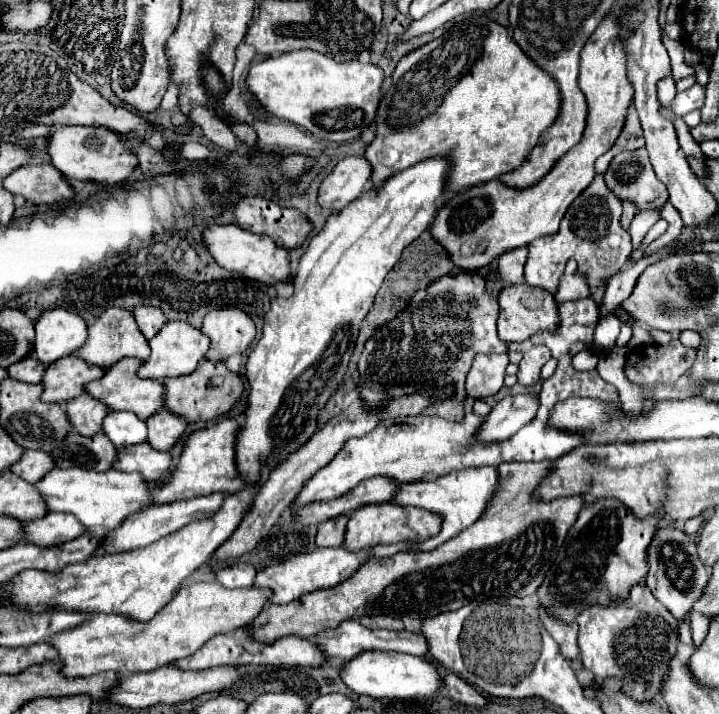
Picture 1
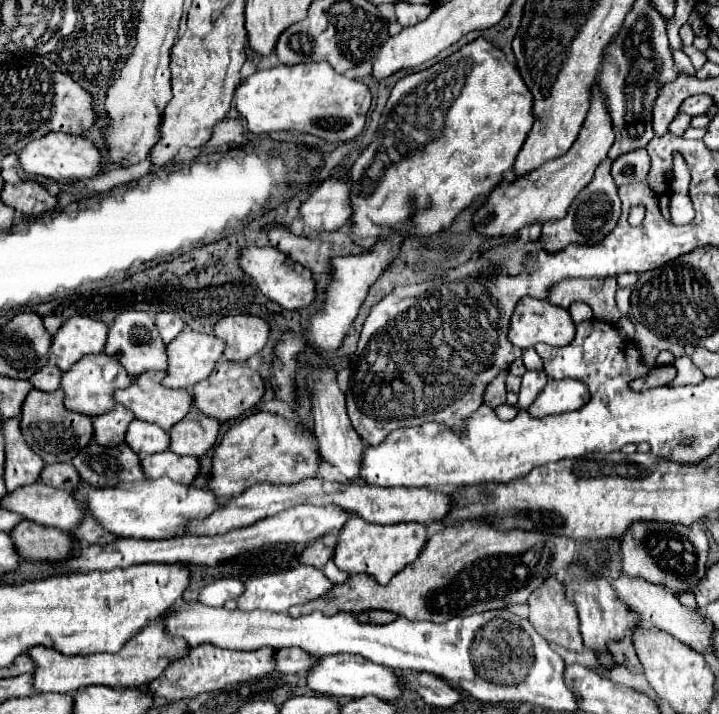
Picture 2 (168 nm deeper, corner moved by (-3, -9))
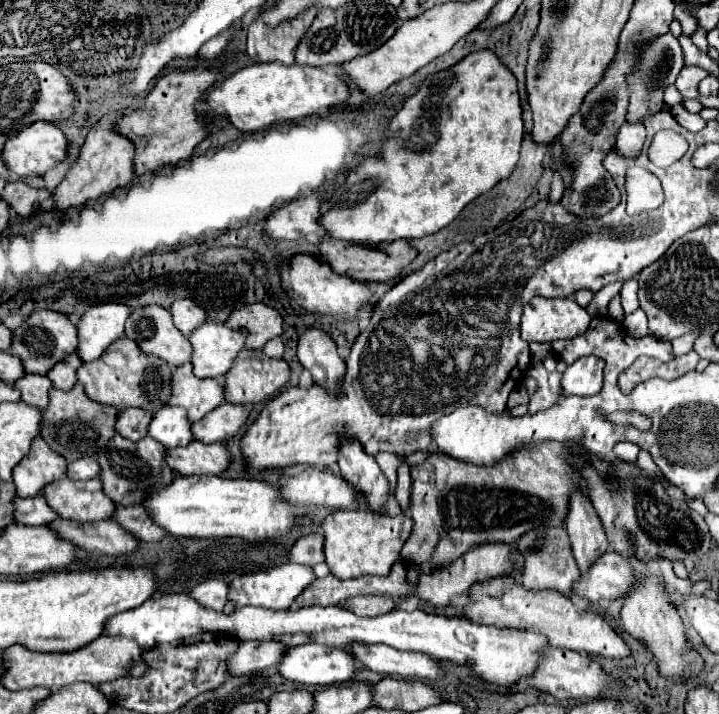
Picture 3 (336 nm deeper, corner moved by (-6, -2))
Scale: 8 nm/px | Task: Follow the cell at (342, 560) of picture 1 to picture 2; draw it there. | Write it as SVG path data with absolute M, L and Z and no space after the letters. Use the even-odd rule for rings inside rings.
M298 565L296 569L290 569L286 573L274 573L274 575L262 575L262 577L252 577L244 583L244 591L238 597L238 609L242 611L254 611L254 609L264 609L264 611L288 611L292 605L312 601L326 591L330 591L330 581L324 577L320 569L308 567L308 565Z

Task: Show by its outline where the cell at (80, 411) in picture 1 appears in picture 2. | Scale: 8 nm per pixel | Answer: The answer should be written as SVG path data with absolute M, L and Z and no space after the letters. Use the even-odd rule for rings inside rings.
M118 407L110 413L92 417L94 419L94 439L106 447L114 447L118 443L124 443L126 437L126 427L136 419L132 411L126 407Z

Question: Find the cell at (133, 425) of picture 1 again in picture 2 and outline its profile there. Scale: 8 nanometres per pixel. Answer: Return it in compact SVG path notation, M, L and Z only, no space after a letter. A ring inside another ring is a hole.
M136 419L130 423L128 433L126 433L126 443L140 455L152 455L152 453L162 453L170 447L170 435L156 423L140 421Z

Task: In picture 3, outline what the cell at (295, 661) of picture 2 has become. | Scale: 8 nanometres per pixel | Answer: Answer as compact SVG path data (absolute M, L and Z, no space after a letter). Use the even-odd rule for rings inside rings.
M247 640L241 642L237 652L229 660L229 672L233 676L251 674L261 668L277 666L281 662L281 652L285 644L277 640Z

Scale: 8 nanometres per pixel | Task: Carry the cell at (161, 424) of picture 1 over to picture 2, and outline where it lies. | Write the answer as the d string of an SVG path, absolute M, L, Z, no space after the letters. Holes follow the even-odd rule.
M194 409L182 423L176 423L170 429L170 451L178 455L194 455L202 457L208 453L208 449L214 447L220 431L220 421L204 415L202 411Z

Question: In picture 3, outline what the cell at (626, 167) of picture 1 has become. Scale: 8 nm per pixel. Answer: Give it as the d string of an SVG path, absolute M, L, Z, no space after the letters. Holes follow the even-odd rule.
M623 124L617 134L617 152L625 158L637 158L645 144L645 126L643 124Z

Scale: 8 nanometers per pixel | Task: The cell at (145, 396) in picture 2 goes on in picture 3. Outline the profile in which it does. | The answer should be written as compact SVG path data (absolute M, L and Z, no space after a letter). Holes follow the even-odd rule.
M181 364L173 372L169 406L179 406L187 410L191 422L201 420L207 412L223 404L223 384L215 378L197 378L191 372L191 364Z

